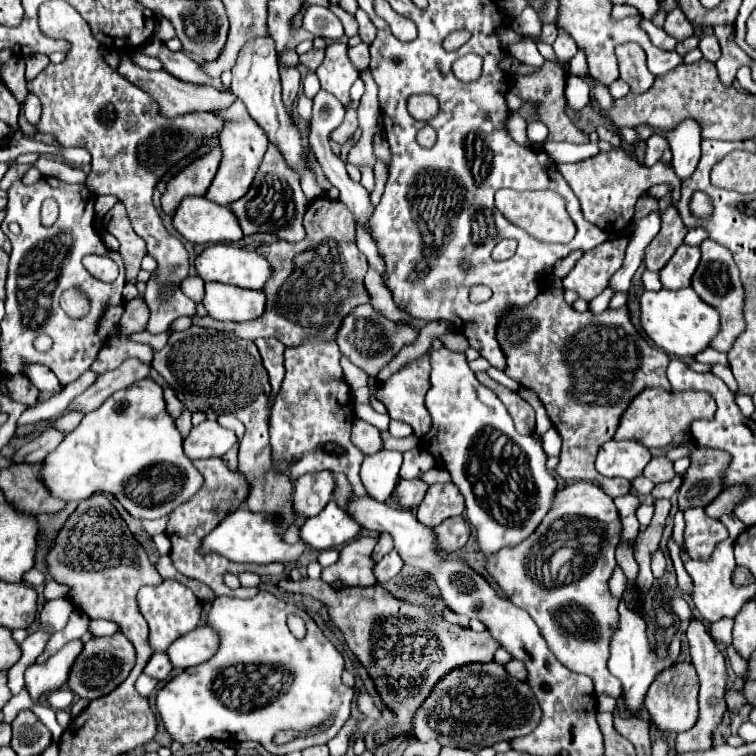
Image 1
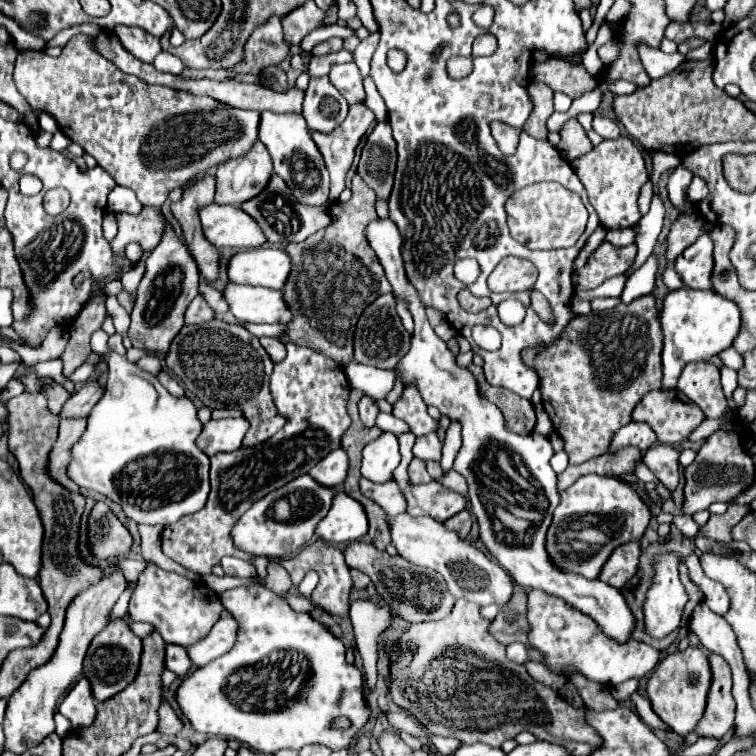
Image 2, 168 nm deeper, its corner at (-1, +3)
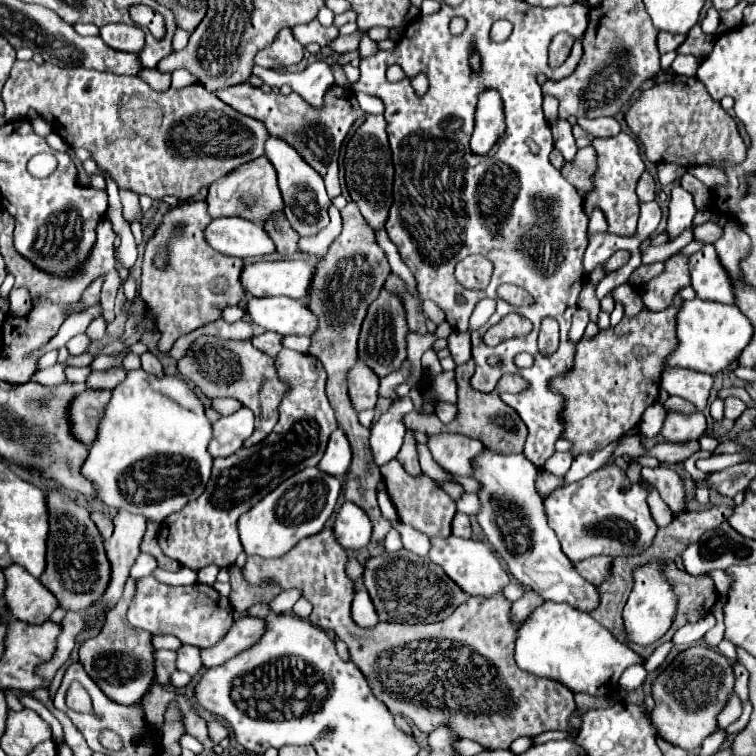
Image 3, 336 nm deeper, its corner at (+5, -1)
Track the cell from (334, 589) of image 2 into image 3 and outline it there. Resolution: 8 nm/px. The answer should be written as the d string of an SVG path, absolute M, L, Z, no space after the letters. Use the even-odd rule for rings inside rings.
M332 528L324 532L304 538L296 548L280 558L262 558L262 556L248 556L242 576L248 584L260 586L264 582L274 582L282 590L298 588L302 596L314 606L310 614L310 622L324 628L334 630L340 640L348 644L350 660L364 672L368 678L374 696L388 704L392 714L402 714L410 718L422 732L430 734L440 724L450 724L452 730L460 738L470 738L488 746L496 748L510 748L510 744L520 736L538 736L548 730L572 730L568 724L568 702L574 702L574 694L564 684L534 676L526 670L520 670L514 660L514 642L520 630L520 622L510 620L510 606L512 602L504 600L502 590L490 598L470 598L464 602L448 620L436 624L394 624L394 622L378 622L374 628L360 628L352 620L352 598L354 598L354 582L346 576L346 550L338 544Z

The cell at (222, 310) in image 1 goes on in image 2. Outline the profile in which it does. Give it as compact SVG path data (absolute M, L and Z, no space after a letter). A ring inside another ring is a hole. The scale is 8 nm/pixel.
M228 282L222 292L224 300L230 306L234 318L242 322L256 322L256 324L286 324L292 314L282 300L280 290L260 288L260 286L244 286Z

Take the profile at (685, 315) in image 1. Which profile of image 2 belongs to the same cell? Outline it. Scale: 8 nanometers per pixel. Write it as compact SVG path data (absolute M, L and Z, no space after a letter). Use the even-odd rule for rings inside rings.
M680 288L664 296L660 310L660 326L664 338L662 388L676 388L678 376L688 362L710 360L724 348L732 346L732 340L740 328L740 310L732 300L726 300L712 290Z

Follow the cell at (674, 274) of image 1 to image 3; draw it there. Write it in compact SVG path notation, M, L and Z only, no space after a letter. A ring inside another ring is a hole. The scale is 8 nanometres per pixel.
M712 244L690 256L690 276L696 296L702 300L714 300L722 304L736 304L732 282L724 266L720 266L718 254Z

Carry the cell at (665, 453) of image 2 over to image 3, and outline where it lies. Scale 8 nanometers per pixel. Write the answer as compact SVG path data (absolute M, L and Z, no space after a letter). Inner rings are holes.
M656 466L656 468L642 468L642 478L650 482L660 498L672 508L672 512L686 508L686 492L684 492L684 480L672 470L670 466Z

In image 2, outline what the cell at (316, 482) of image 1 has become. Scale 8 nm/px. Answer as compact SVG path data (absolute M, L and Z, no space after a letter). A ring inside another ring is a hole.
M340 448L338 452L330 452L330 456L322 458L314 468L310 468L308 474L324 488L336 488L342 486L342 480L346 478L346 468L346 452Z

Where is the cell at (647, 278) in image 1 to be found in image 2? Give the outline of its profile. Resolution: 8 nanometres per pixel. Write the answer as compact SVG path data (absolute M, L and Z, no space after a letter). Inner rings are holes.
M666 268L666 270L662 272L662 280L664 280L664 284L666 284L668 290L682 288L682 280L680 280L680 276L678 276L672 268Z

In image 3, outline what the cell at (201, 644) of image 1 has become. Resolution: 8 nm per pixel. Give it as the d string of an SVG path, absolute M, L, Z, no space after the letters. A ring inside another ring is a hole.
M238 616L236 624L230 628L228 636L220 640L220 644L214 644L212 648L202 650L202 662L204 668L220 666L226 660L234 658L238 652L244 652L252 648L266 632L266 620L258 616Z

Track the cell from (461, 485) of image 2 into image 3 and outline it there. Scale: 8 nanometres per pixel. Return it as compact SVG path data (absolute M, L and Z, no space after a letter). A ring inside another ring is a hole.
M466 492L464 498L460 498L456 504L458 504L458 512L464 512L468 516L476 516L478 510L480 510L478 496L476 494L470 494L470 492Z

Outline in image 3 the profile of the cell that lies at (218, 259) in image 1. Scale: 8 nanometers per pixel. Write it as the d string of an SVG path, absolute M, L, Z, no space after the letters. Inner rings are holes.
M304 258L278 260L278 262L252 262L242 270L242 284L248 294L256 298L264 296L288 296L308 298L314 264Z

